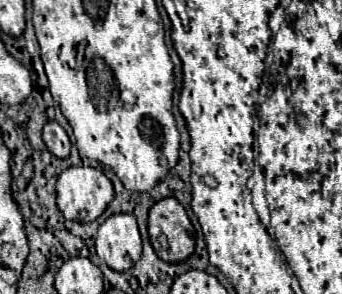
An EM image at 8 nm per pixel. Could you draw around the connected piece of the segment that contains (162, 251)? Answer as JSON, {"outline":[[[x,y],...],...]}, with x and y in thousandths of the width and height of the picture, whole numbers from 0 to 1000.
{"outline":[[[477,670],[436,711],[430,786],[453,861],[488,895],[535,888],[570,854],[564,765],[512,670]]]}

